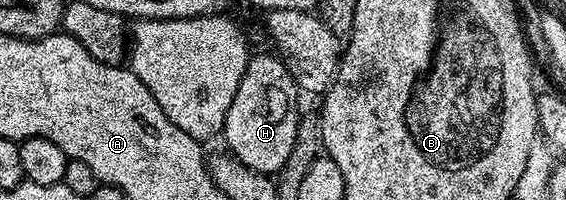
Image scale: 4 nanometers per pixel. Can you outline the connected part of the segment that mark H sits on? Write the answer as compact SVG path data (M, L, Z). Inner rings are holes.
M269 53L250 56L235 99L231 99L231 107L225 112L223 138L229 144L228 152L248 168L276 175L295 147L303 113L297 110L297 84L291 79L281 58Z

